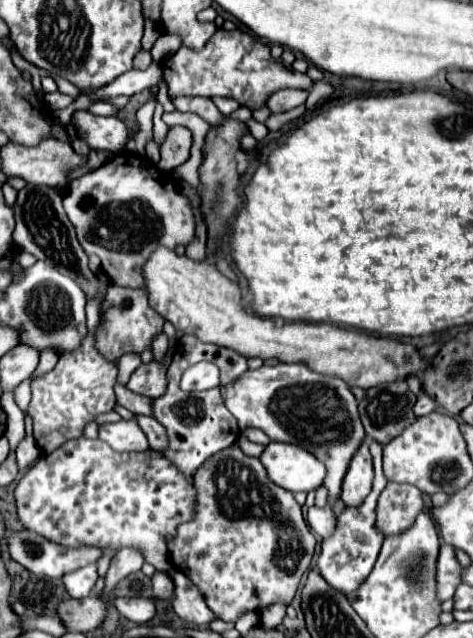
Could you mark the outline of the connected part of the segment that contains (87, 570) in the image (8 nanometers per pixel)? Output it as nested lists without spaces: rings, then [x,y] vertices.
[[[89,564],[89,566],[81,568],[81,570],[75,570],[75,572],[63,576],[63,584],[65,584],[71,598],[89,596],[95,582],[97,582],[97,566],[95,564]]]

